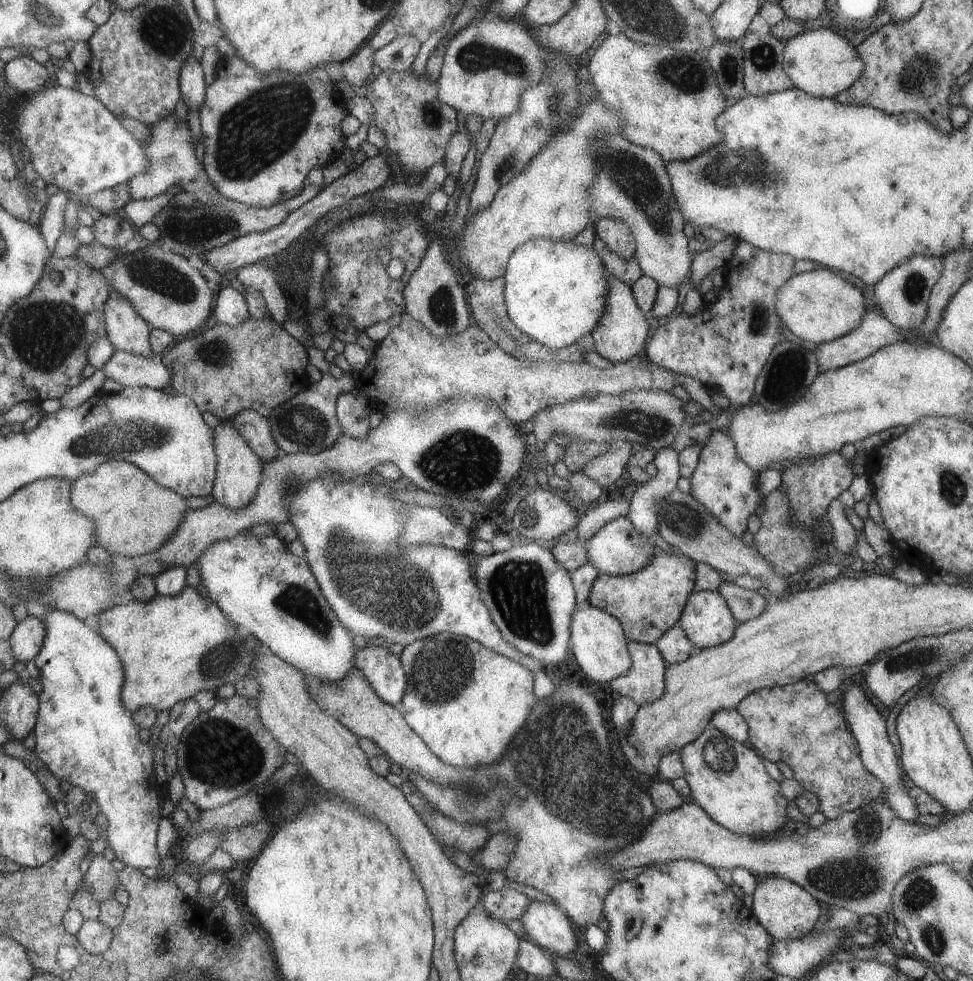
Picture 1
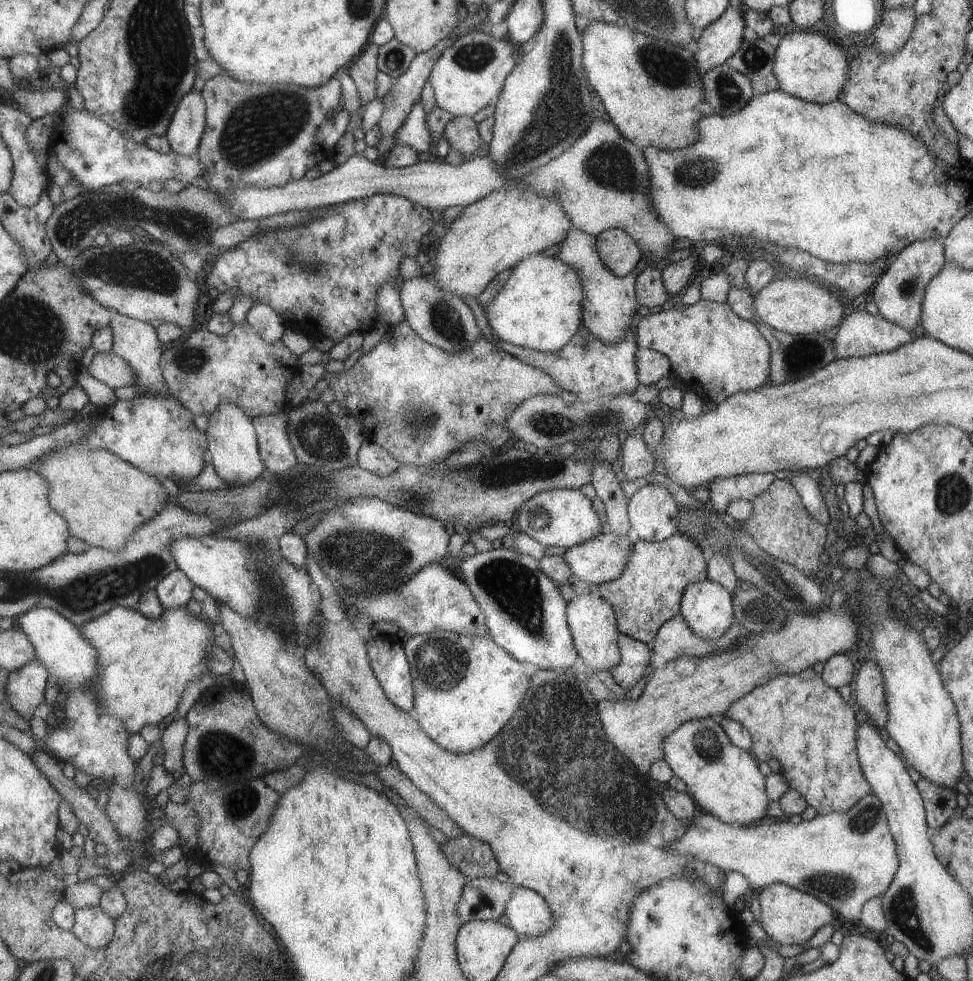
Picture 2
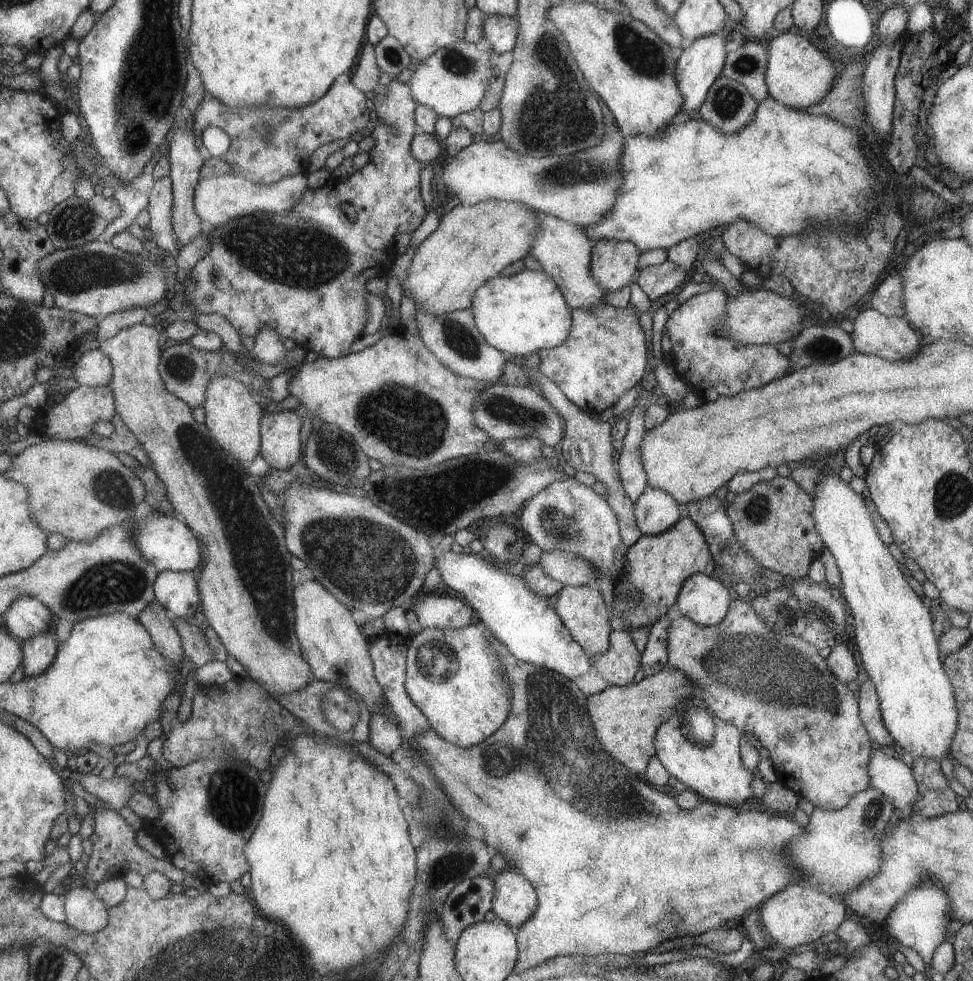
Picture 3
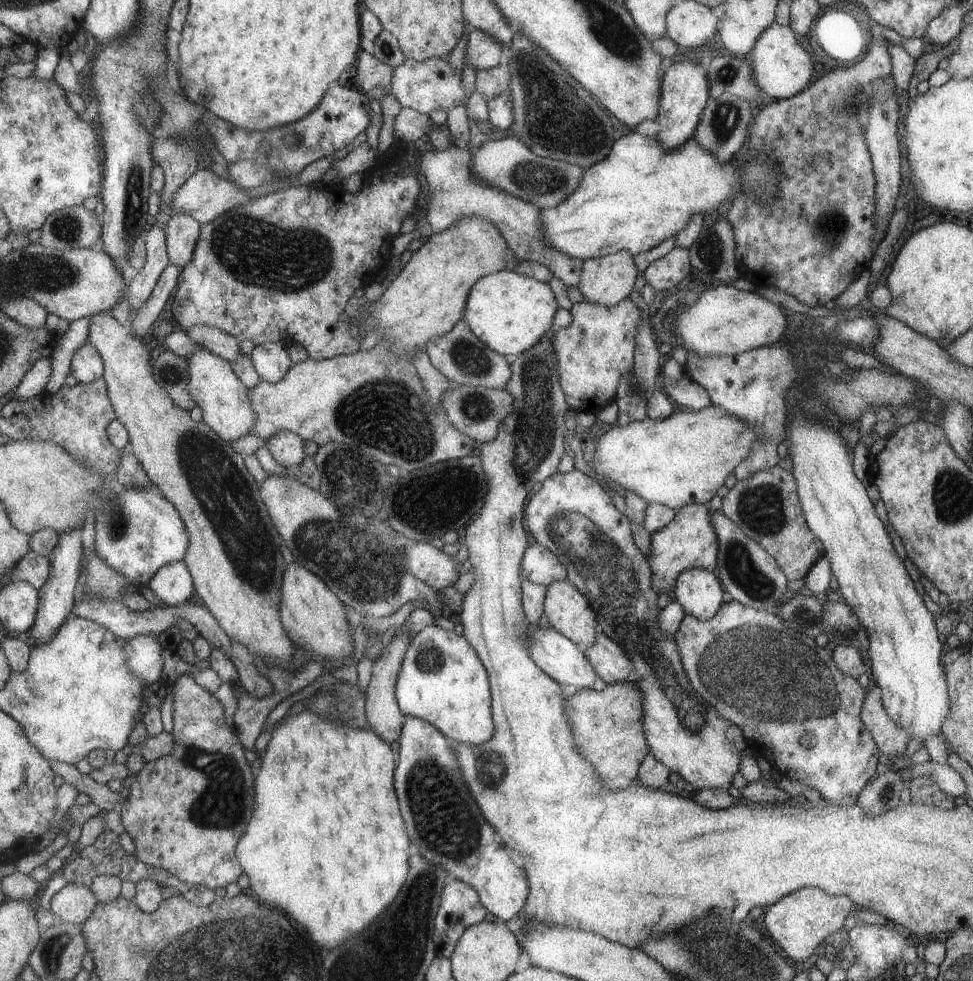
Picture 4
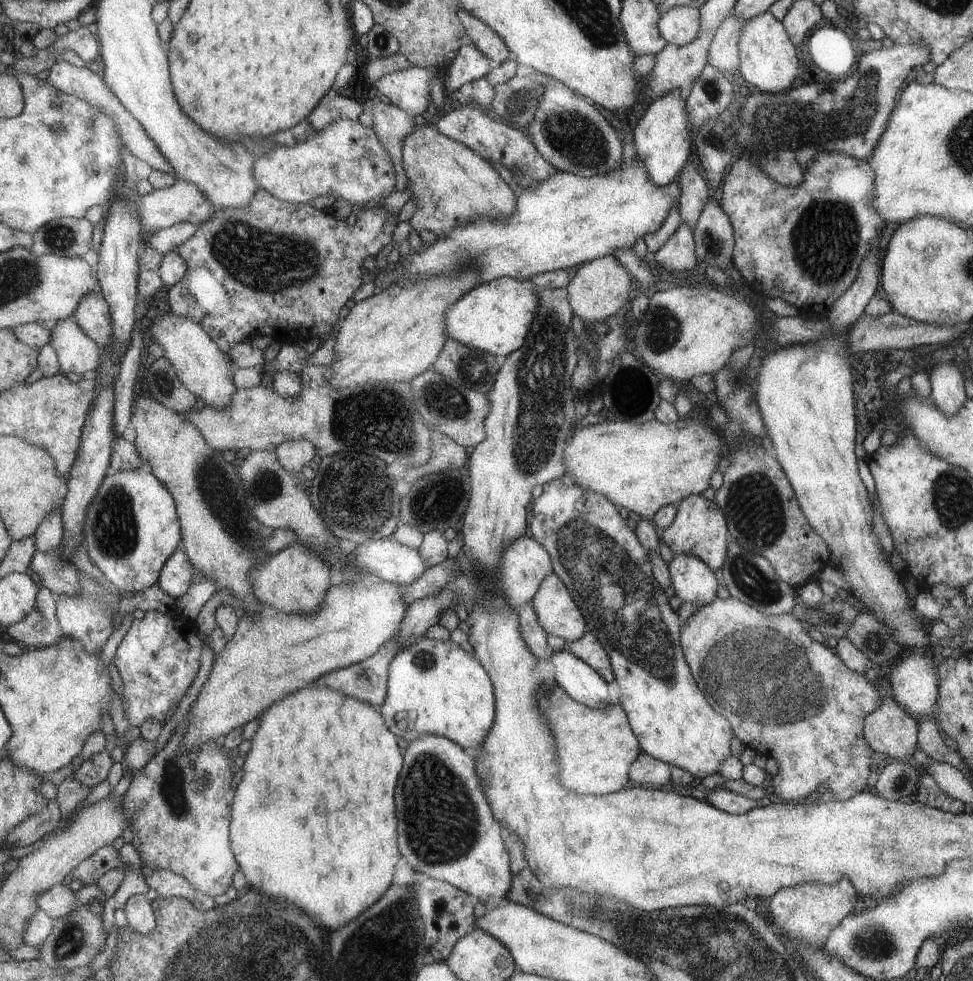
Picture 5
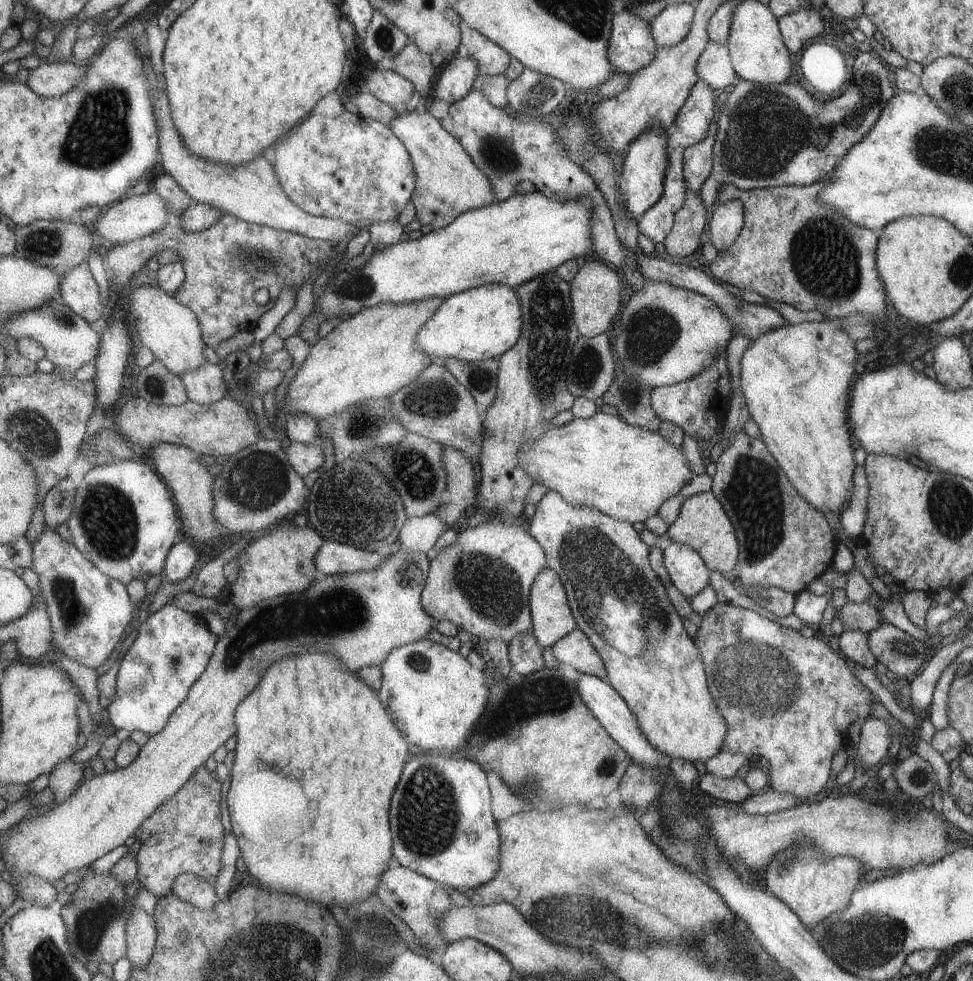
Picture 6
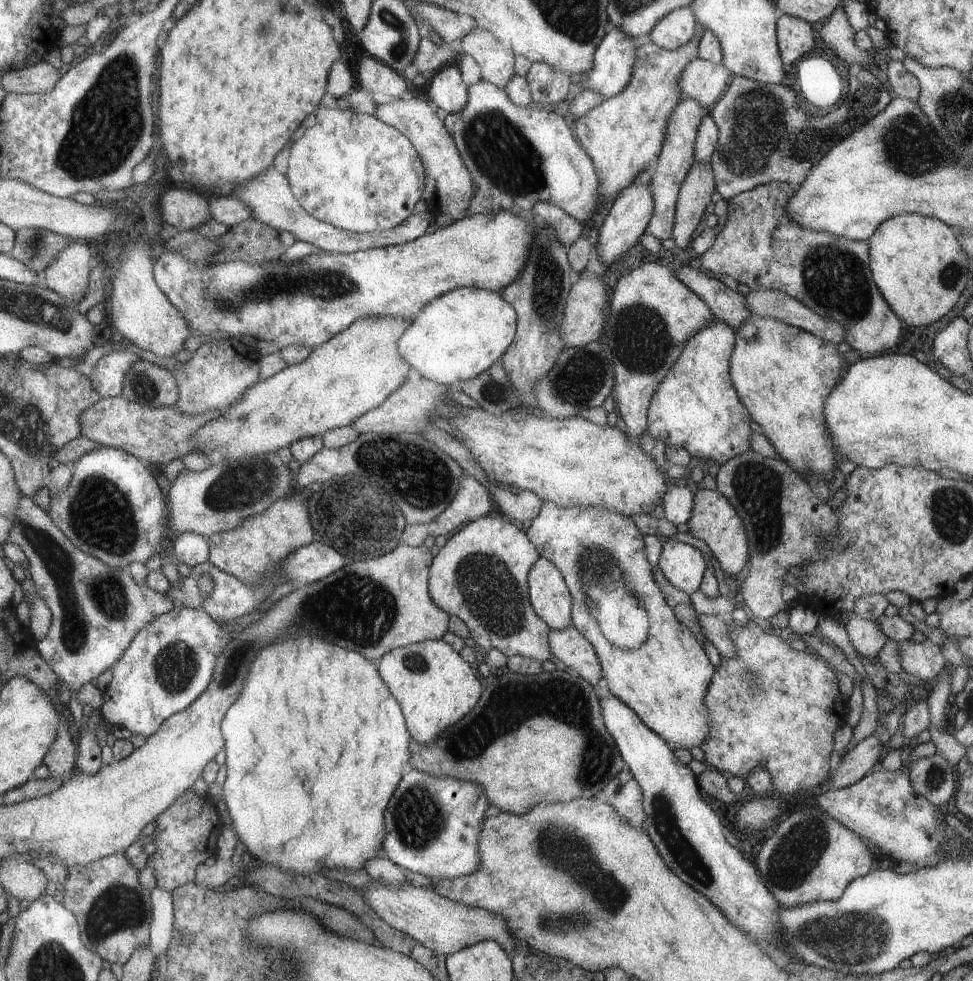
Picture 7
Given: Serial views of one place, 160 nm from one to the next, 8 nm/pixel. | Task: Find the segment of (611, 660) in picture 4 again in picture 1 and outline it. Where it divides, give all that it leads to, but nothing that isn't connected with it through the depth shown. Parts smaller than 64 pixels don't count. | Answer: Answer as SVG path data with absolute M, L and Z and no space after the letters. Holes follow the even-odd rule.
M627 640L631 659L631 669L627 674L613 678L611 689L619 695L627 696L635 704L645 704L657 700L663 690L663 674L666 662L653 643L632 642Z

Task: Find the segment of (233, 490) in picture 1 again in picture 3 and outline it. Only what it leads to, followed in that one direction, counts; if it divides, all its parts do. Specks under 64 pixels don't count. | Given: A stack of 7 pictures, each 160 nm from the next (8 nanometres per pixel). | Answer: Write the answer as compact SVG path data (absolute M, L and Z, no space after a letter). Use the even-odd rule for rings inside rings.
M290 372L280 373L267 381L262 381L257 388L247 388L239 380L229 376L215 376L207 382L205 410L205 427L215 438L215 442L239 462L253 461L261 449L261 419L264 405L268 401L282 401L287 394Z

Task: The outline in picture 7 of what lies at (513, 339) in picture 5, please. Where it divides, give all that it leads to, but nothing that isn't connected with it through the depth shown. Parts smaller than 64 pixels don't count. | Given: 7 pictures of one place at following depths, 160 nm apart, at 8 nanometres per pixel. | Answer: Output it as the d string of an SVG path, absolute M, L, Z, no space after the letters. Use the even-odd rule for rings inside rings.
M473 287L450 290L434 298L412 320L397 342L399 354L411 366L412 371L443 386L457 388L462 380L473 378L499 360L516 331L516 312L499 293Z

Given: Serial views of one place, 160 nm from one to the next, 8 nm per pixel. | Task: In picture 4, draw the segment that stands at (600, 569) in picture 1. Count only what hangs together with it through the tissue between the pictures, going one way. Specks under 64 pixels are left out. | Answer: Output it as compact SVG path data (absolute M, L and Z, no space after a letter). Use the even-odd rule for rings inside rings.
M530 541L520 562L521 578L547 586L555 581L567 580L567 570L547 547Z

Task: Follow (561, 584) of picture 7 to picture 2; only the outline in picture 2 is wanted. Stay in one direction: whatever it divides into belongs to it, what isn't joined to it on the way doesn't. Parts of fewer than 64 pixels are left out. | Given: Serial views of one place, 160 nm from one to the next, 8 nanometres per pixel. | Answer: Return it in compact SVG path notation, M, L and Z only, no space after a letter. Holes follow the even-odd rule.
M590 591L569 600L566 607L566 622L571 628L575 650L579 652L579 657L585 666L591 667L594 672L609 671L617 666L617 662L619 662L617 644L619 632L614 610L600 595L595 591Z

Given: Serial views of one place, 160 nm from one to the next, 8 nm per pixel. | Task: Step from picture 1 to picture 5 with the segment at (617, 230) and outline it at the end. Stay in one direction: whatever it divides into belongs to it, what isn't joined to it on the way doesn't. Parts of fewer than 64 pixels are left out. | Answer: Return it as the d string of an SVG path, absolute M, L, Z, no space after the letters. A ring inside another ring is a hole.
M613 254L583 263L566 286L574 316L585 321L587 326L614 315L629 300L629 284L630 270L627 270Z

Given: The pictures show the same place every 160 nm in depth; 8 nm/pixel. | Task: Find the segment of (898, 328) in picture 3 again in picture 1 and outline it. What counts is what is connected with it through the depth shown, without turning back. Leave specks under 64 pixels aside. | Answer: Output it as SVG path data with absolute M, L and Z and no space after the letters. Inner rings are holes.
M876 309L867 310L867 314L861 318L858 326L854 330L839 336L834 340L823 342L817 345L815 356L817 356L817 364L819 364L819 372L825 370L839 369L851 362L856 362L873 355L877 350L891 345L892 343L901 343L904 340L903 334L898 332L898 328L894 326L885 316L880 315Z

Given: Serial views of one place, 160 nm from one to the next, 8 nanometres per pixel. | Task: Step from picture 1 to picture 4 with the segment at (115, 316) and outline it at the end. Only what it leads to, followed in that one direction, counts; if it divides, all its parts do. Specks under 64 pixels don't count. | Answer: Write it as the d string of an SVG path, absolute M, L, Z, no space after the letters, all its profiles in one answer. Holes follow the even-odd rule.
M110 312L100 313L91 317L94 321L90 326L90 341L97 347L97 350L102 354L103 362L106 364L106 372L104 374L105 380L109 387L109 398L115 407L118 419L127 427L128 442L131 443L133 455L139 461L139 464L144 468L148 474L148 479L155 489L163 494L166 499L175 507L178 514L182 517L185 523L187 534L189 535L189 546L186 550L183 562L189 568L190 574L193 576L194 590L203 601L205 608L214 616L217 624L226 632L231 643L243 645L252 655L256 656L256 660L266 659L271 663L282 663L287 665L292 662L294 658L294 646L289 635L284 630L280 618L280 589L282 588L283 573L286 570L286 564L283 562L281 550L279 545L281 536L279 536L274 523L272 522L268 510L262 501L254 476L247 470L245 466L243 455L235 453L231 449L230 443L219 438L218 434L212 428L209 428L202 421L193 421L189 417L189 412L183 410L173 402L172 398L158 385L153 377L152 364L149 363L149 352L145 349L145 345L139 337L136 337L129 325L121 324L119 320L112 318Z

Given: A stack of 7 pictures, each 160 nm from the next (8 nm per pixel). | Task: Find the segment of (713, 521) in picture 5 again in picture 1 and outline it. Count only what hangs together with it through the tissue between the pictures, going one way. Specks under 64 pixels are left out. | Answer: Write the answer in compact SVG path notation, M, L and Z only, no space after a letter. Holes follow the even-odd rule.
M657 546L652 549L653 558L635 573L615 576L598 574L593 580L587 601L617 619L627 640L647 644L654 644L671 626L678 623L686 599L694 591L697 568L695 562L676 550L668 554Z

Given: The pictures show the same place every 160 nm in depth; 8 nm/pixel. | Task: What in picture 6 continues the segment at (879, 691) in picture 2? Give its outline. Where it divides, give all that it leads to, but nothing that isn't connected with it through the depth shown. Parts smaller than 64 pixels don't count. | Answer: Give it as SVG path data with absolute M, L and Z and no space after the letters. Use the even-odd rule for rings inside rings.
M871 717L862 723L859 741L855 744L862 768L866 769L885 761L891 734L893 734L893 730L883 719Z

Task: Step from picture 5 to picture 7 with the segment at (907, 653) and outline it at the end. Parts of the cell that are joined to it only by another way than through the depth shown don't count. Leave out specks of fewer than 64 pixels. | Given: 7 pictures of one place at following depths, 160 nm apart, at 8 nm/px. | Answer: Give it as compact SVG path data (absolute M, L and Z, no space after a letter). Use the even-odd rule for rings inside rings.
M757 315L745 319L734 330L734 334L736 340L729 360L730 378L750 420L761 426L763 435L775 452L795 474L802 479L811 475L818 476L827 484L830 479L825 479L825 476L835 468L835 456L823 410L841 370L841 354L835 350L835 344L827 344L827 341L799 327Z

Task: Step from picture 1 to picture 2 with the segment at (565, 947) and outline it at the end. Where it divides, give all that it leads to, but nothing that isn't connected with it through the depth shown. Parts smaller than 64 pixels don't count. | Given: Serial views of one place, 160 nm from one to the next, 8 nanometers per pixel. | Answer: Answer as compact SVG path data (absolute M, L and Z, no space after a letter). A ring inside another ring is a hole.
M514 884L513 892L503 908L509 925L520 937L539 936L551 928L551 911L541 895Z

